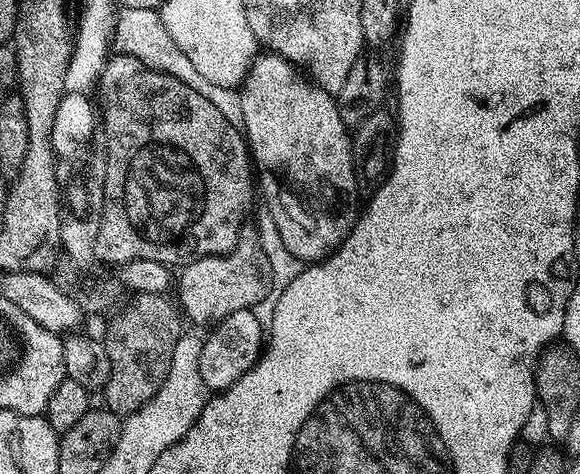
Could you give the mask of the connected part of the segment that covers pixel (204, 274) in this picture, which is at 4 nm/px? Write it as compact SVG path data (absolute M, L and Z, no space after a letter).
M240 246L225 256L207 256L192 261L180 272L183 273L180 276L178 273L177 276L177 304L182 315L195 324L220 324L222 320L229 318L229 314L237 314L237 310L252 309L271 289L271 278L261 259L260 250L255 246Z

